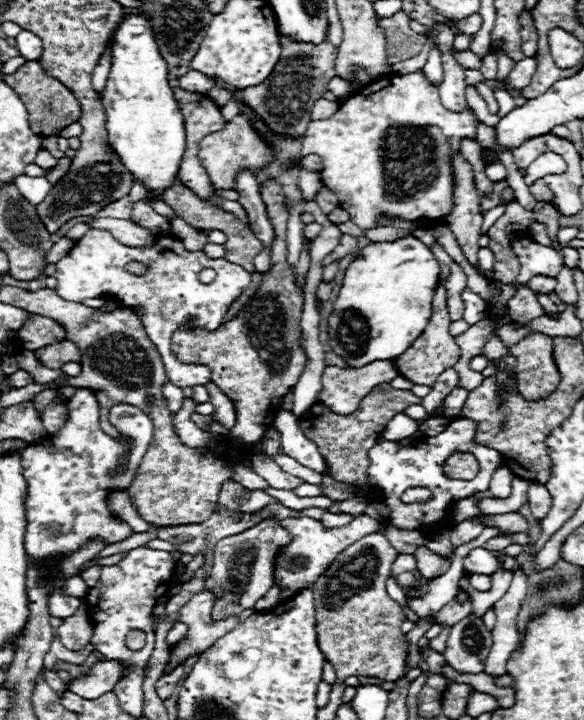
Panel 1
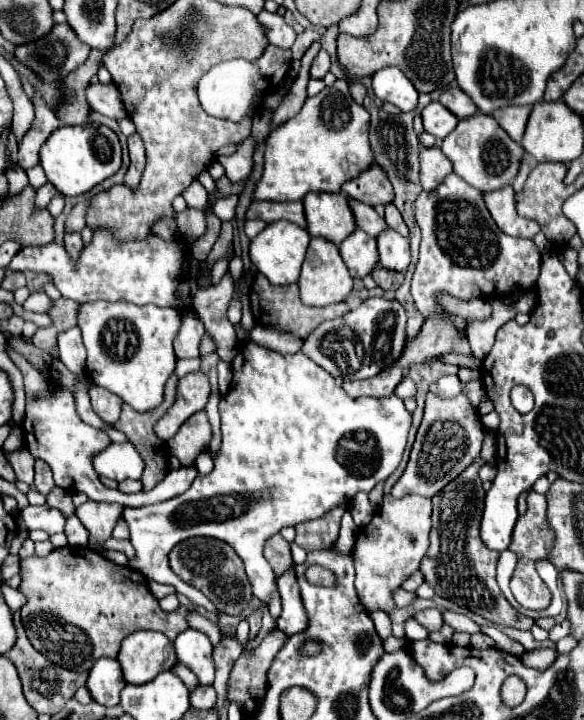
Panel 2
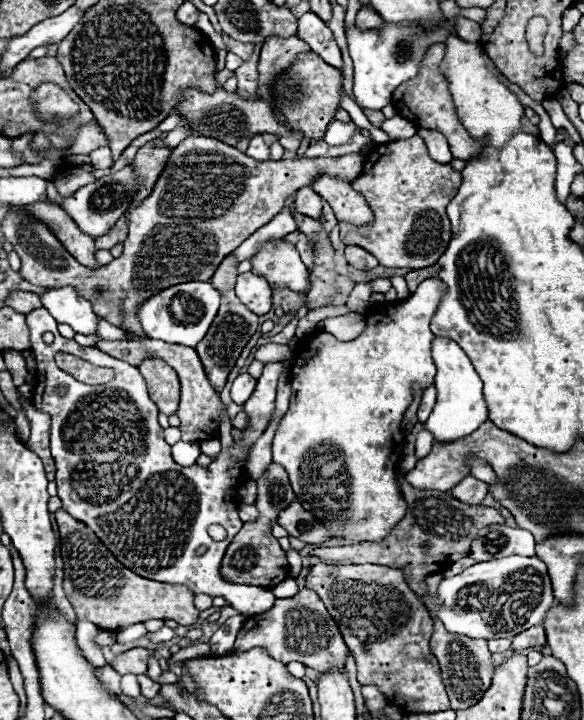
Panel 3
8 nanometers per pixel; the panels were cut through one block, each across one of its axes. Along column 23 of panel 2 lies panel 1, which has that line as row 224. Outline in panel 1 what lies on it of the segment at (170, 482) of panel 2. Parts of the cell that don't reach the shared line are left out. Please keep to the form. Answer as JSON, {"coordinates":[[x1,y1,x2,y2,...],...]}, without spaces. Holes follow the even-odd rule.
{"coordinates":[[422,70,406,76,386,76,362,88,360,94,348,98,330,120,312,120,302,136,302,148,298,157,290,159,290,165,304,156,322,156,324,168,320,170,322,182,338,196,338,206,350,214,350,220,360,228,376,228,374,216,380,212,396,214,406,220,420,220,424,226,442,220,452,208,452,166,450,152,460,150,464,136,474,138,476,114,468,108,464,112,450,112,442,106,438,88,432,86],[410,114,420,122,410,122]]}

